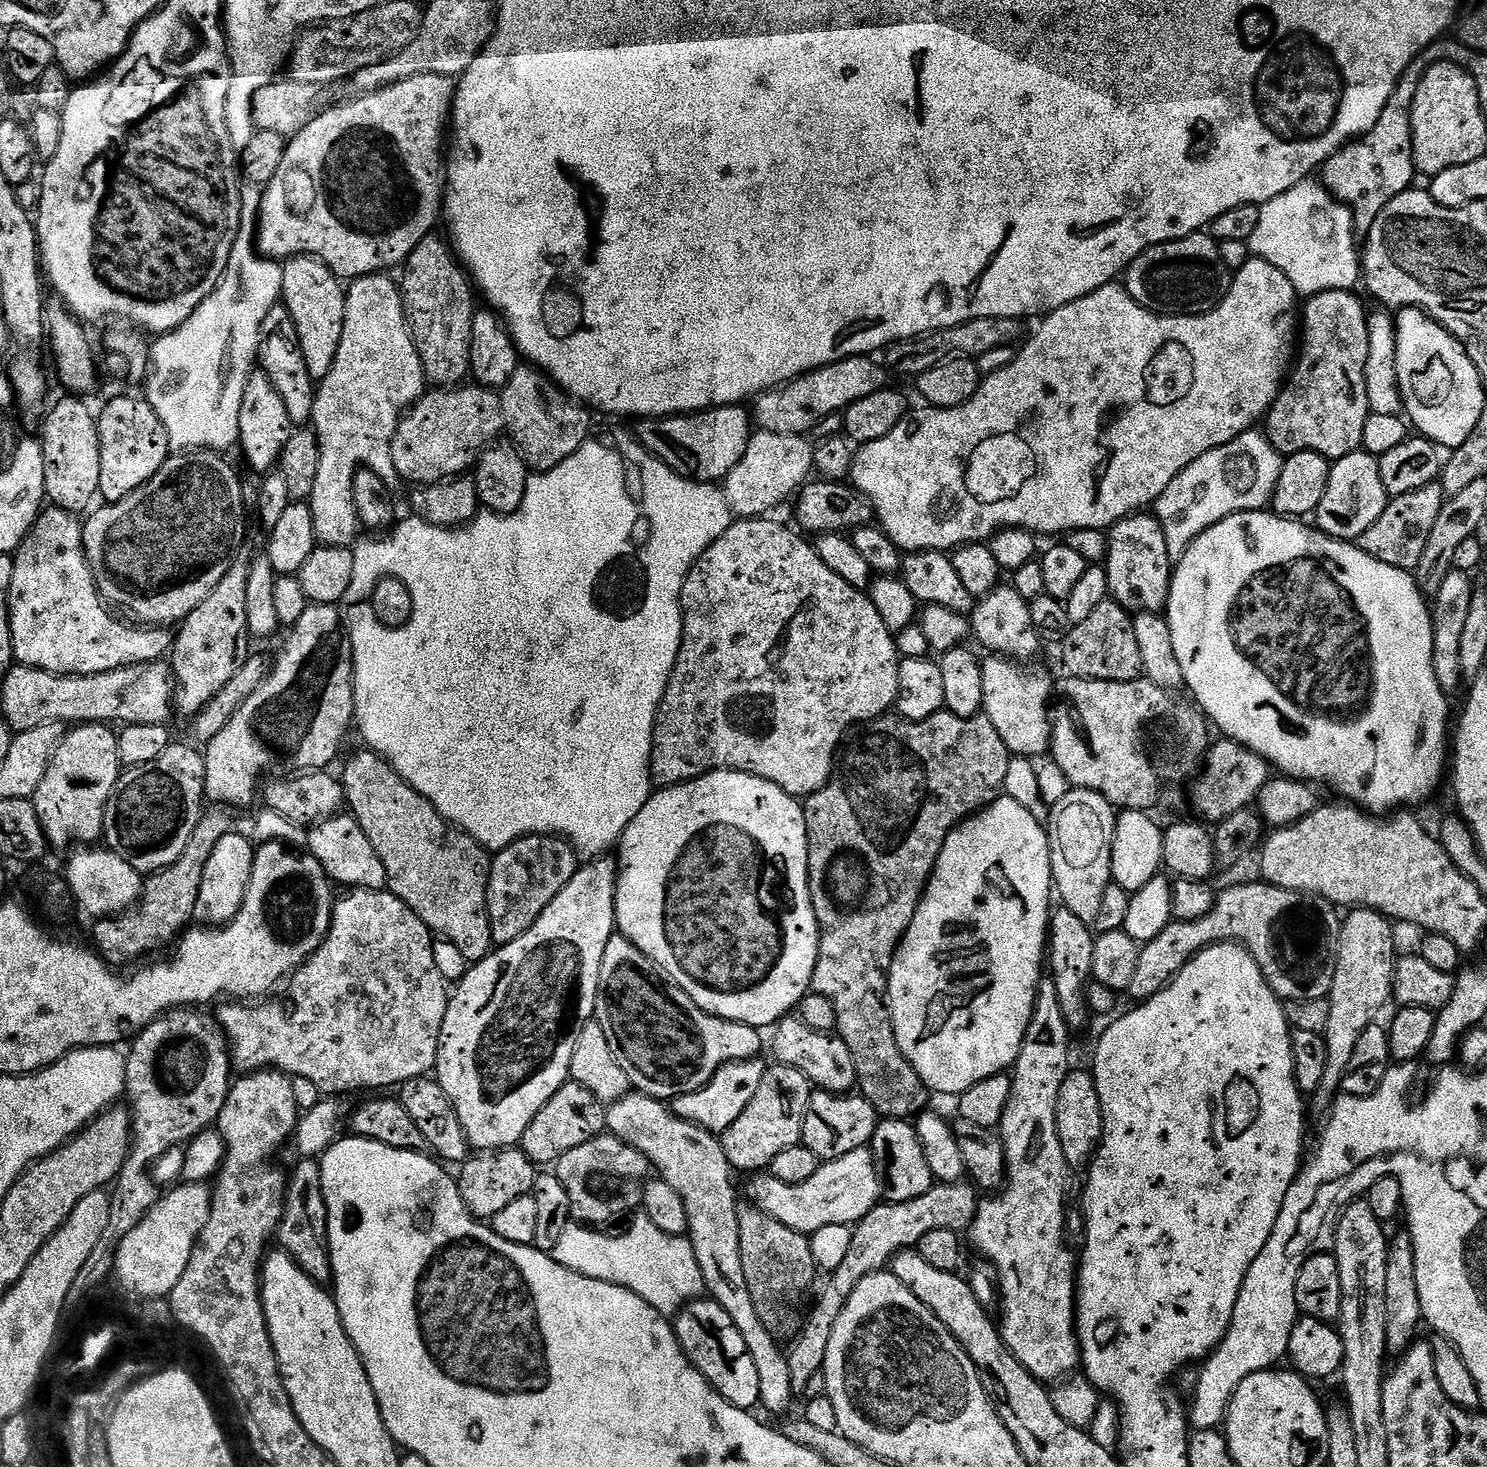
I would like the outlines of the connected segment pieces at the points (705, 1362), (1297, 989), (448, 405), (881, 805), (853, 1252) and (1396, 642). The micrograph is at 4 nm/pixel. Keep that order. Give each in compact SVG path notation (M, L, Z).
M691 1300L676 1313L674 1327L686 1358L704 1375L706 1382L710 1382L710 1386L726 1398L726 1402L749 1410L760 1404L754 1358L750 1358L750 1350L746 1350L746 1341L742 1339L742 1334L738 1334L738 1326L734 1326L730 1314L726 1314L716 1300Z
M1271 886L1263 887L1264 888L1228 888L1225 892L1221 891L1219 895L1217 895L1216 904L1210 910L1210 914L1206 914L1197 920L1173 919L1172 923L1166 926L1166 930L1162 930L1162 934L1158 934L1158 938L1148 941L1147 944L1141 947L1138 966L1134 970L1134 978L1130 982L1127 995L1129 997L1133 996L1133 1001L1136 1002L1146 1001L1154 994L1158 994L1162 989L1168 987L1168 985L1172 983L1172 979L1177 976L1177 974L1179 974L1179 972L1181 972L1181 970L1183 970L1184 967L1202 950L1206 950L1215 944L1242 944L1246 951L1254 958L1254 962L1258 962L1258 966L1262 970L1266 982L1272 987L1273 992L1280 997L1281 1001L1309 1000L1310 998L1327 997L1328 991L1334 986L1334 970L1336 969L1336 955L1338 954L1338 938L1340 937L1340 926L1342 923L1342 916L1338 911L1337 905L1331 904L1331 902L1321 896L1311 896L1309 892L1295 892L1294 890L1274 888Z
M479 386L468 387L425 391L404 413L404 419L401 420L392 443L394 470L401 481L409 480L412 486L423 486L438 484L441 480L452 479L453 476L463 476L469 470L475 469L476 461L484 455L486 449L501 439L505 426L500 392Z
M945 710L925 720L905 720L899 714L885 714L879 716L877 720L869 720L867 724L857 727L845 739L832 779L826 786L822 786L814 795L803 801L806 838L808 839L808 885L810 886L814 914L818 918L821 931L818 962L814 966L811 991L822 994L822 998L830 998L830 1002L834 1002L834 1011L838 1014L836 1032L840 1040L846 1042L846 1050L850 1050L850 1058L854 1058L856 1088L859 1095L864 1096L866 1102L870 1102L870 1106L874 1106L877 1117L886 1120L912 1120L929 1107L930 1089L922 1082L918 1070L914 1070L914 1066L910 1066L906 1054L902 1054L896 1041L892 1016L888 1012L886 999L888 971L891 970L892 960L896 957L896 947L900 945L900 939L904 937L914 918L914 910L918 910L918 902L926 890L928 879L932 877L932 871L938 862L938 854L942 850L946 838L962 821L968 819L969 816L975 816L976 813L1000 799L1006 782L1006 770L1010 767L1012 759L1006 742L1002 742L998 730L994 730L994 722L990 722L990 718L986 718L982 714L970 718L958 718L958 714Z
M937 1183L926 1194L922 1194L922 1198L914 1198L914 1202L879 1203L870 1210L870 1214L866 1214L866 1218L855 1224L850 1238L850 1251L838 1265L838 1270L834 1270L827 1277L828 1281L825 1282L824 1289L822 1284L816 1305L813 1308L811 1305L803 1328L787 1349L793 1393L803 1394L810 1383L810 1378L814 1378L814 1374L823 1372L826 1346L830 1346L830 1334L834 1334L834 1322L838 1322L838 1314L842 1314L858 1282L862 1282L862 1278L870 1274L885 1271L899 1252L915 1249L922 1234L930 1234L930 1230L954 1230L961 1234L967 1233L972 1225L972 1218L976 1215L977 1203L978 1192L971 1183Z
M1261 510L1261 511L1259 511L1259 512L1235 512L1235 513L1234 513L1234 515L1233 515L1233 516L1227 516L1227 518L1225 518L1225 520L1223 520L1223 521L1222 521L1222 522L1218 522L1218 523L1217 523L1217 524L1215 524L1215 525L1214 525L1214 526L1210 526L1210 530L1206 530L1206 531L1205 531L1205 532L1203 532L1203 533L1202 533L1202 535L1201 535L1201 536L1199 536L1199 537L1198 537L1198 539L1197 539L1197 540L1195 540L1195 542L1193 542L1193 544L1191 544L1191 546L1190 546L1190 547L1188 547L1188 548L1187 548L1187 549L1186 549L1186 550L1185 550L1185 552L1184 552L1184 554L1183 554L1183 556L1181 556L1181 557L1179 557L1179 560L1178 560L1178 563L1177 563L1177 564L1176 564L1176 565L1175 565L1175 568L1174 568L1174 571L1173 571L1173 573L1172 573L1172 590L1171 590L1171 592L1170 592L1170 598L1169 598L1169 599L1168 599L1168 606L1167 606L1167 609L1166 609L1166 619L1167 619L1167 621L1168 621L1168 625L1169 625L1169 626L1170 626L1170 638L1174 638L1174 654L1175 654L1175 656L1177 656L1177 657L1178 657L1178 663L1179 663L1179 664L1181 664L1181 665L1182 665L1182 678L1183 678L1183 679L1184 679L1184 688L1185 688L1185 689L1187 689L1187 691L1189 691L1189 690L1190 690L1190 691L1192 691L1192 696L1193 696L1193 697L1192 697L1192 696L1191 696L1191 699L1192 699L1192 700L1193 700L1193 701L1195 701L1195 703L1196 703L1196 704L1197 704L1197 705L1198 705L1198 707L1199 707L1199 709L1200 709L1200 711L1201 711L1201 712L1203 712L1203 713L1204 713L1204 715L1205 715L1205 716L1207 716L1207 717L1208 717L1208 719L1209 719L1209 721L1211 721L1211 723L1212 723L1212 724L1213 724L1213 725L1215 725L1215 727L1216 727L1216 724L1217 724L1217 726L1218 726L1218 727L1220 727L1220 728L1221 728L1221 730L1222 730L1222 731L1224 731L1224 732L1221 732L1221 733L1223 733L1223 735L1224 735L1224 736L1225 736L1225 737L1227 737L1227 739L1230 739L1230 740L1236 740L1236 741L1237 741L1237 742L1239 742L1239 743L1240 743L1240 744L1241 744L1241 745L1242 745L1242 746L1246 746L1246 747L1247 747L1247 748L1249 748L1249 749L1250 749L1250 750L1251 750L1251 752L1257 752L1257 754L1259 754L1259 756L1260 756L1260 757L1262 757L1262 758L1263 758L1263 760L1267 760L1267 761L1268 761L1268 763L1269 763L1269 765L1271 765L1271 767L1272 767L1272 768L1273 768L1273 769L1275 769L1275 771L1276 771L1276 768L1277 768L1277 770L1278 770L1278 771L1280 771L1280 772L1277 772L1277 773L1280 773L1280 774L1283 774L1283 775L1284 775L1284 776L1285 776L1285 777L1288 777L1288 778L1291 778L1291 779L1293 779L1293 780L1302 780L1302 781L1305 781L1305 782L1315 782L1315 783L1316 783L1316 784L1317 784L1317 785L1320 785L1320 784L1329 784L1329 786L1330 786L1330 787L1332 787L1332 788L1333 788L1333 790L1334 790L1334 791L1336 791L1336 792L1337 792L1337 794L1338 794L1338 795L1340 795L1340 796L1337 796L1337 797L1340 797L1340 798L1343 798L1343 799L1344 799L1344 800L1345 800L1345 801L1347 801L1347 803L1349 803L1349 804L1351 804L1351 805L1353 805L1353 806L1355 806L1355 807L1358 807L1358 808L1362 808L1362 809L1364 809L1364 811L1366 811L1366 812L1371 812L1371 813L1373 813L1373 814L1391 814L1391 813L1393 813L1393 812L1395 812L1395 811L1397 811L1397 810L1400 810L1400 809L1403 809L1403 808L1404 808L1404 807L1405 807L1405 806L1416 806L1416 805L1412 805L1412 804L1420 804L1420 803L1422 803L1422 802L1423 802L1423 800L1428 800L1428 799L1430 799L1430 798L1431 798L1431 796L1432 796L1432 795L1434 795L1434 794L1435 794L1435 792L1436 792L1436 791L1438 791L1438 790L1439 790L1439 788L1440 788L1440 783L1442 783L1442 782L1443 782L1443 780L1444 780L1444 783L1445 783L1445 780L1446 780L1446 769L1447 769L1447 768L1448 768L1448 767L1449 767L1449 764L1450 764L1450 720L1449 720L1449 724L1448 724L1448 700L1449 700L1449 697L1448 697L1448 696L1447 696L1447 695L1446 695L1446 693L1445 693L1445 692L1444 692L1444 691L1443 691L1443 690L1442 690L1442 686L1438 686L1438 678L1437 678L1437 677L1436 677L1436 675L1435 675L1435 674L1434 674L1434 626L1433 626L1433 625L1432 625L1432 622L1433 622L1433 619L1434 619L1434 612L1433 612L1433 609L1432 609L1432 608L1431 608L1431 607L1430 607L1430 604L1429 604L1429 601L1428 601L1428 604L1427 604L1427 602L1426 602L1426 601L1424 601L1424 600L1427 600L1427 599L1426 599L1426 596L1425 596L1425 593L1423 593L1423 592L1421 592L1421 591L1420 591L1420 586L1419 586L1419 584L1417 584L1417 582L1416 582L1416 577L1415 577L1415 575L1413 575L1413 573L1412 573L1412 572L1411 572L1411 571L1408 571L1408 570L1405 570L1405 569L1403 569L1403 568L1395 568L1395 567L1394 567L1394 566L1390 566L1390 565L1389 565L1389 564L1387 564L1387 563L1386 563L1386 562L1378 562L1378 558L1370 558L1370 554L1366 554L1366 553L1365 553L1365 552L1364 552L1364 551L1363 551L1363 550L1362 550L1362 549L1361 549L1361 548L1357 548L1357 547L1356 547L1356 545L1355 545L1355 543L1352 543L1352 542L1349 542L1349 541L1347 541L1347 540L1335 540L1335 539L1334 539L1334 538L1333 538L1333 536L1327 536L1327 534L1325 534L1325 533L1324 533L1324 532L1322 532L1322 531L1319 531L1319 530L1317 530L1317 529L1316 529L1316 528L1315 528L1315 527L1312 527L1312 526L1309 526L1309 528L1307 528L1307 526L1306 526L1306 525L1304 525L1304 524L1307 524L1307 523L1304 523L1304 522L1301 522L1301 521L1300 521L1300 520L1299 520L1299 519L1296 519L1296 518L1285 518L1285 517L1282 517L1282 516L1278 516L1278 515L1275 515L1275 514L1273 514L1273 513L1272 513L1272 512L1271 512L1271 511L1268 511L1268 510Z

